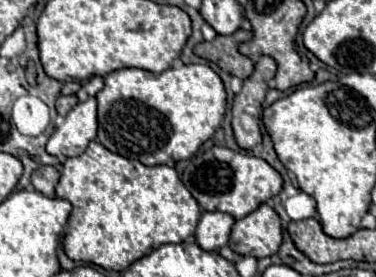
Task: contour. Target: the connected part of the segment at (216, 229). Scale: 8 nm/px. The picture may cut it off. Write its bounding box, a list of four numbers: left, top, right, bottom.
[196,212,234,250]

